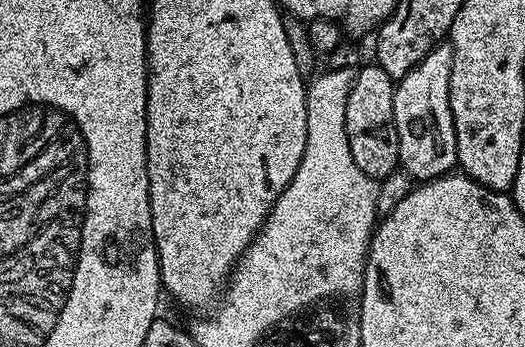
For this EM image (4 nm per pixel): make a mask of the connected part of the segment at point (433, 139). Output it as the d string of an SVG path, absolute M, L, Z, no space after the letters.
M438 42L421 62L396 83L394 124L398 128L400 166L417 183L429 182L457 169L454 116L450 112L450 68L454 64L452 43Z

